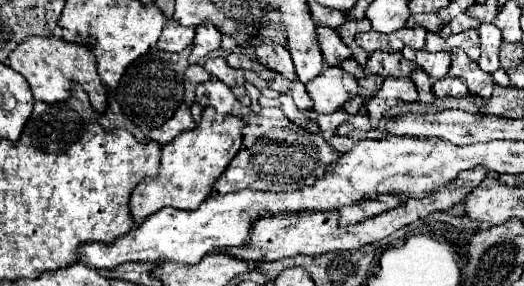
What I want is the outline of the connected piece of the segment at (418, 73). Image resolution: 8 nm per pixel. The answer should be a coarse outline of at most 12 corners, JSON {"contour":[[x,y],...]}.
{"contour":[[424,70],[410,74],[420,102],[434,102],[434,78]]}

